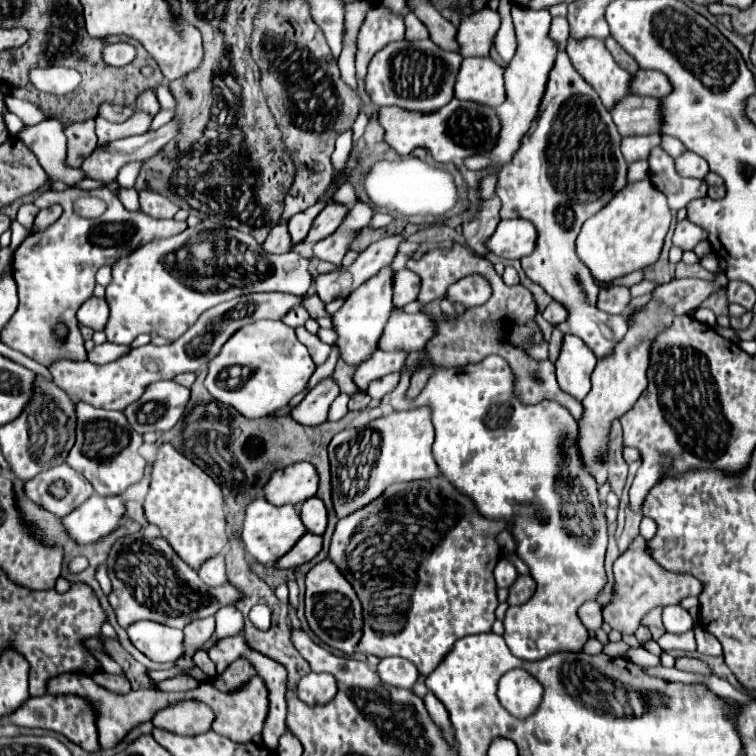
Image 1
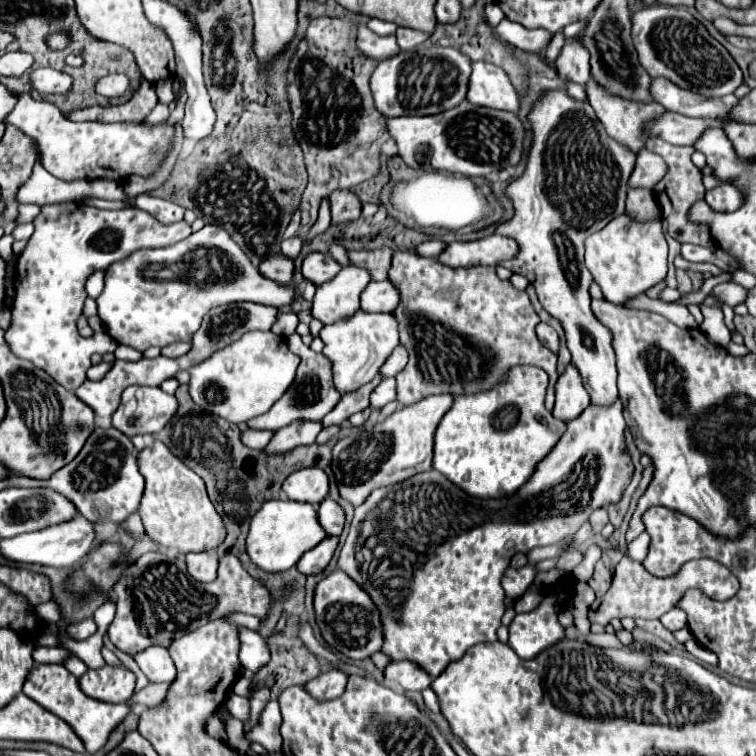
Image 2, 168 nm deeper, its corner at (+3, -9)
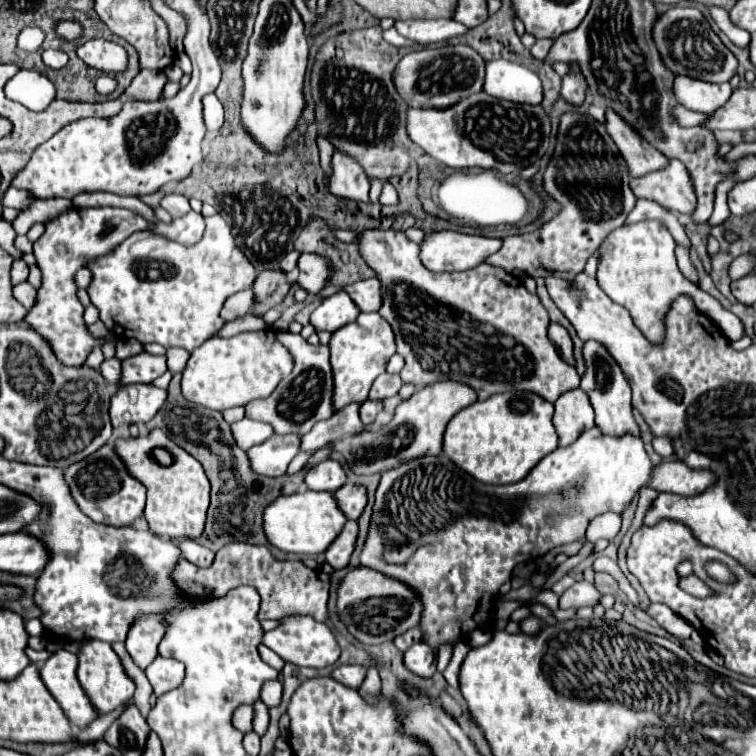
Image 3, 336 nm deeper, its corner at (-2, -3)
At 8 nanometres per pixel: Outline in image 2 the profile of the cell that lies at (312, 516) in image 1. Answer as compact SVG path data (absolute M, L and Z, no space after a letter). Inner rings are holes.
M331 497L323 499L323 503L319 507L319 523L323 525L327 535L341 535L343 525L345 525L343 507L337 501L333 501Z

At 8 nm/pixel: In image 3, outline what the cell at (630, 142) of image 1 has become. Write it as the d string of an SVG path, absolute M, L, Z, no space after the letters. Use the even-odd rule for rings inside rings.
M670 159L664 169L630 179L630 189L636 197L658 201L666 209L678 213L694 211L694 187L690 187L686 167L678 159Z

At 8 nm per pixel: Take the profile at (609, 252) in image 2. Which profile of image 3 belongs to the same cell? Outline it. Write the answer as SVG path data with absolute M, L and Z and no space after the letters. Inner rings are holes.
M642 221L634 225L622 225L614 229L602 243L600 243L600 259L598 259L598 283L604 293L616 301L618 305L626 307L634 325L642 329L642 333L658 343L662 341L662 317L668 311L668 305L678 295L689 295L695 301L697 309L710 317L718 328L730 339L738 341L744 335L744 323L730 311L726 311L714 297L698 289L692 281L682 277L676 261L674 261L674 239L670 231L658 221Z

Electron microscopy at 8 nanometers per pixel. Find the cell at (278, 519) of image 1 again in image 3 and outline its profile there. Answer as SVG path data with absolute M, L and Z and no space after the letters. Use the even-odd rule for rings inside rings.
M298 491L294 495L282 495L264 509L264 533L272 547L284 553L318 555L336 539L346 523L344 513L338 509L332 493L326 491Z

